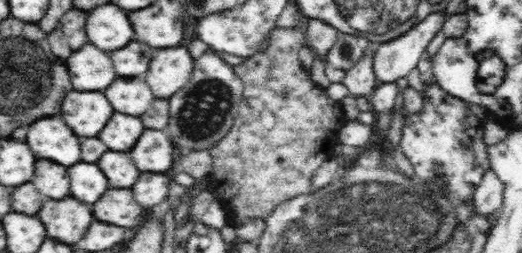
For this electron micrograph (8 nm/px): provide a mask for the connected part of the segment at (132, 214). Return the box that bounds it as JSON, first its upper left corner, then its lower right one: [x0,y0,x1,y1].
[92,188,142,226]

